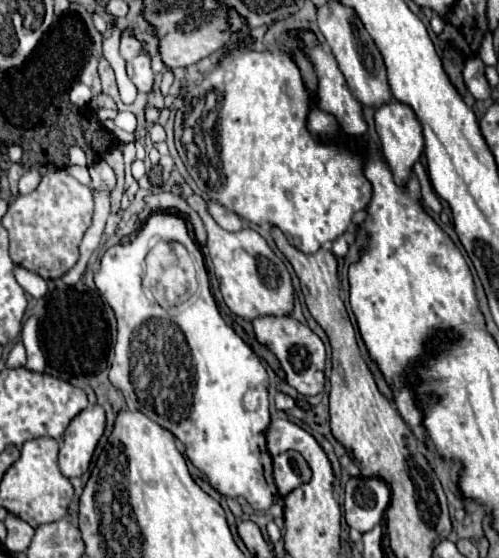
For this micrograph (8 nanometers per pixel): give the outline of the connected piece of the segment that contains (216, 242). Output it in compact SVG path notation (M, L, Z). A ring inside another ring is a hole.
M197 194L187 196L187 202L191 208L195 208L199 212L199 216L205 222L209 256L213 260L215 276L219 280L219 288L221 288L223 300L229 306L229 310L249 322L263 314L291 314L291 310L293 310L291 276L289 276L285 264L281 262L281 258L275 256L275 252L269 248L265 238L251 228L239 230L235 234L223 230L211 218L211 214L207 210L207 202Z

